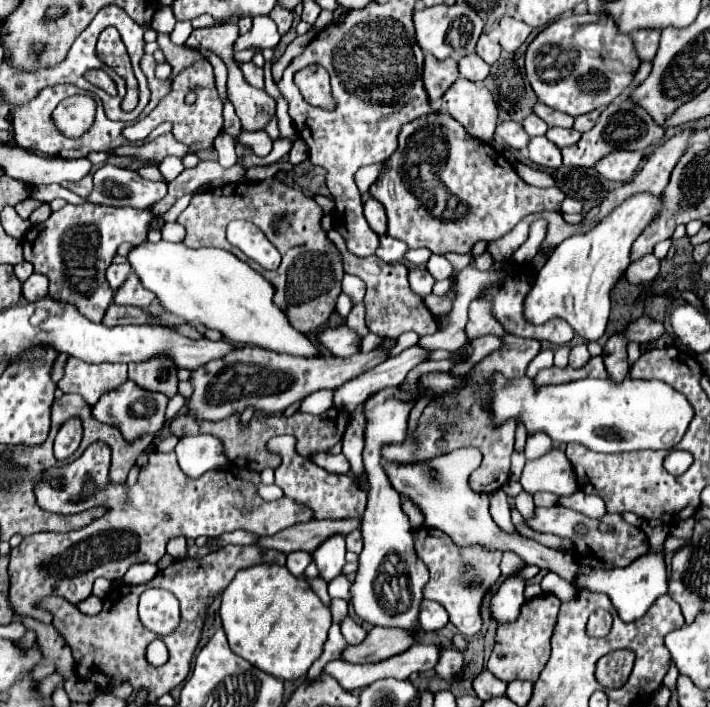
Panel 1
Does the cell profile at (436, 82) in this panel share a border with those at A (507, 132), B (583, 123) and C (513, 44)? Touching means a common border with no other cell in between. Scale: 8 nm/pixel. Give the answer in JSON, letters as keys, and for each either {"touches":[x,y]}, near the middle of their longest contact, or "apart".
{"A":"apart","B":"apart","C":"apart"}

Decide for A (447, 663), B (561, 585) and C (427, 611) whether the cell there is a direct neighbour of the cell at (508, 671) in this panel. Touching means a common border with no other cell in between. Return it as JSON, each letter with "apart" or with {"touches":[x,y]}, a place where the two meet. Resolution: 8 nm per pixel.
{"A":"apart","B":{"touches":[554,595]},"C":"apart"}

